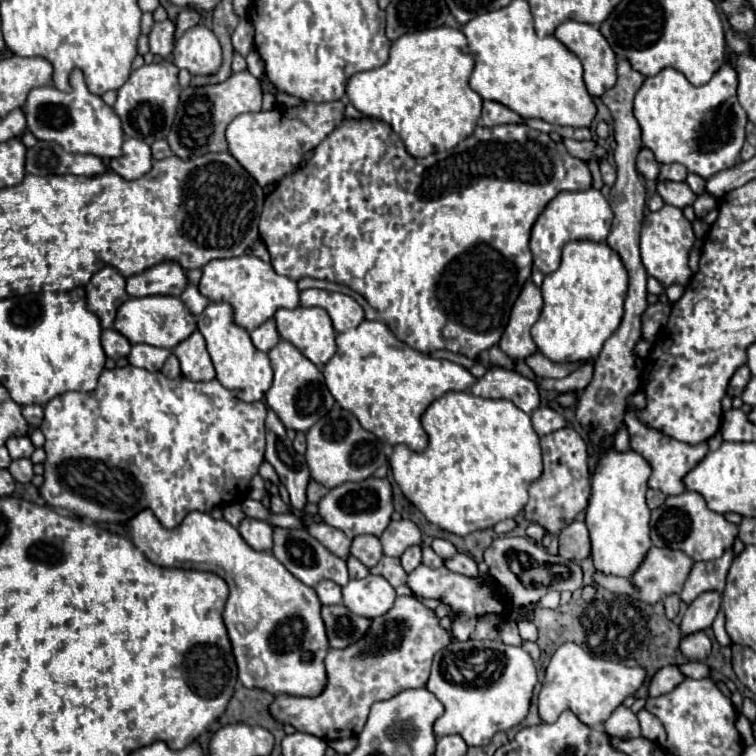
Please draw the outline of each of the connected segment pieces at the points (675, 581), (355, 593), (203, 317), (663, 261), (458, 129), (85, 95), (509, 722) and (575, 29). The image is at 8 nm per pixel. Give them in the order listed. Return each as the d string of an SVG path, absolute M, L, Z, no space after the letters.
M652 547L642 563L642 567L632 577L638 587L638 597L646 603L656 603L662 595L680 593L694 561L684 551L670 551Z
M368 575L366 579L350 581L348 585L344 585L342 597L344 605L352 613L362 615L366 619L374 619L378 615L384 615L392 607L396 591L380 575Z
M210 303L198 317L196 317L198 329L206 339L208 353L212 357L214 369L216 369L216 379L226 387L236 391L236 399L244 403L256 403L262 401L266 391L270 389L272 383L272 367L270 359L266 353L258 351L246 329L238 327L232 323L232 311L228 303Z
M664 205L660 211L648 213L642 223L642 243L640 243L642 263L648 275L656 277L664 287L670 287L672 283L680 283L686 287L692 279L692 271L688 267L688 255L690 249L694 247L694 241L696 237L694 237L692 223L684 217L682 209Z
M436 27L416 33L406 33L392 43L390 59L372 71L362 71L350 77L346 89L350 103L364 115L376 117L388 123L404 141L412 157L428 157L436 151L448 151L456 147L462 139L470 137L482 109L482 97L470 89L468 79L474 67L474 57L464 53L464 35L452 27Z
M74 69L70 73L70 91L58 91L56 87L36 87L28 93L24 105L26 129L40 141L56 143L64 147L68 153L90 153L100 159L112 159L122 155L122 125L118 115L114 115L112 107L108 107L98 95L90 93L82 71Z
M500 639L458 641L434 655L426 689L444 705L444 715L434 723L434 735L460 735L466 745L488 745L494 733L508 731L528 715L536 685L536 667L522 647L510 647Z
M566 21L556 29L554 37L582 61L584 83L590 95L600 97L616 83L616 55L596 27Z

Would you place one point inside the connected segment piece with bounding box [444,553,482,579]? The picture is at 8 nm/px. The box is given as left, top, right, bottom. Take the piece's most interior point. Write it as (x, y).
(462, 564)

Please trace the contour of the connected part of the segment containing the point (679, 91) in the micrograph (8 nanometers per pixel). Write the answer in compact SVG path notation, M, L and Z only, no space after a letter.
M730 55L712 79L700 87L692 85L672 67L662 69L654 77L646 77L634 97L634 117L642 131L642 145L654 153L658 163L680 163L704 179L734 167L748 123L746 111L736 97L736 87L738 71L730 63Z

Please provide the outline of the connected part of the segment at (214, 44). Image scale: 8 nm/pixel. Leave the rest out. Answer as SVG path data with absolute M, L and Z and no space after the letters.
M196 25L176 41L174 63L180 69L188 69L192 75L212 75L222 63L222 49L216 35L204 27Z

